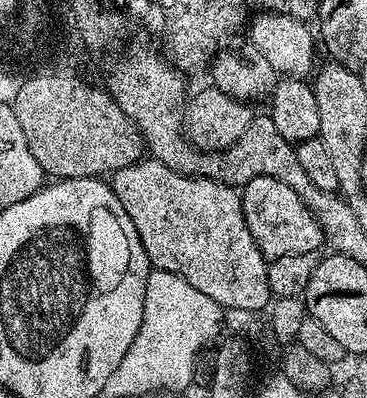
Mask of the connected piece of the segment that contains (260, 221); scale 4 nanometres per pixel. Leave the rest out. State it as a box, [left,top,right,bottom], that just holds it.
[241,176,324,262]

